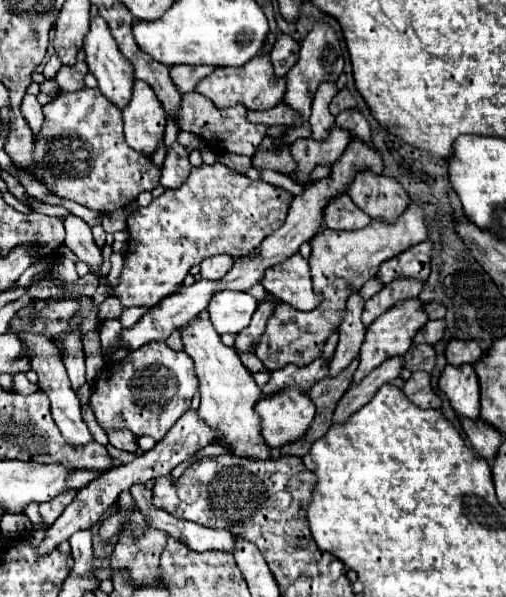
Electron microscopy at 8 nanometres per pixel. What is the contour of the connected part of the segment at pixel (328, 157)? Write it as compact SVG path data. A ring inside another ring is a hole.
M334 127L328 135L328 139L324 141L314 141L314 139L300 139L296 141L290 151L292 157L296 161L296 179L300 183L310 183L310 173L318 167L318 165L334 165L338 161L338 157L342 155L342 151L346 149L346 145L350 143L350 133L344 129Z

